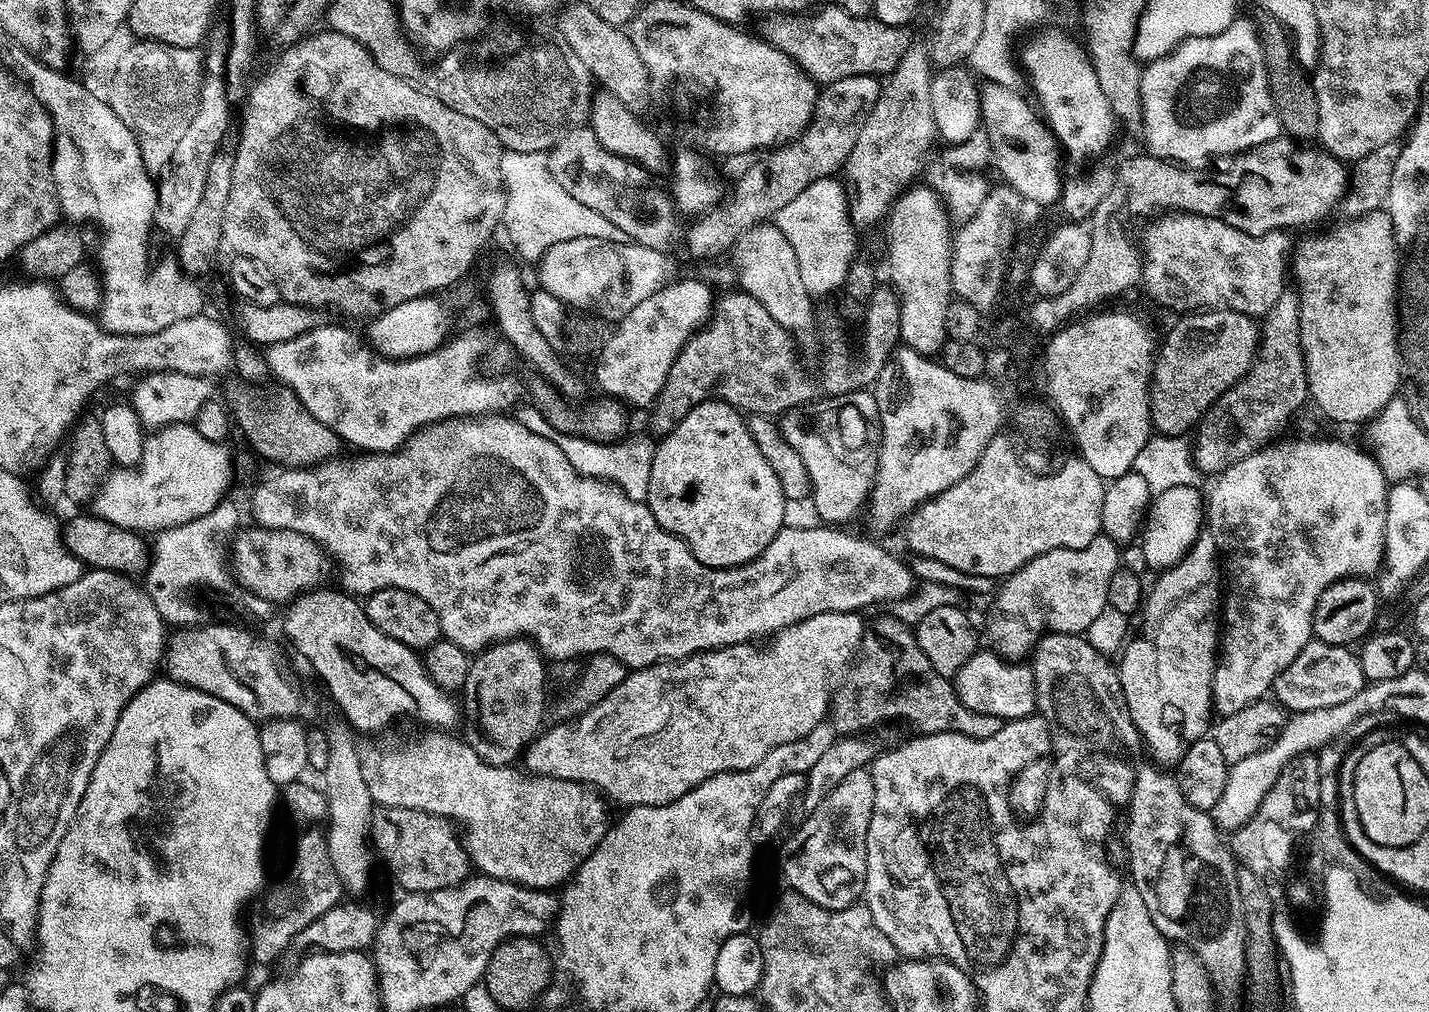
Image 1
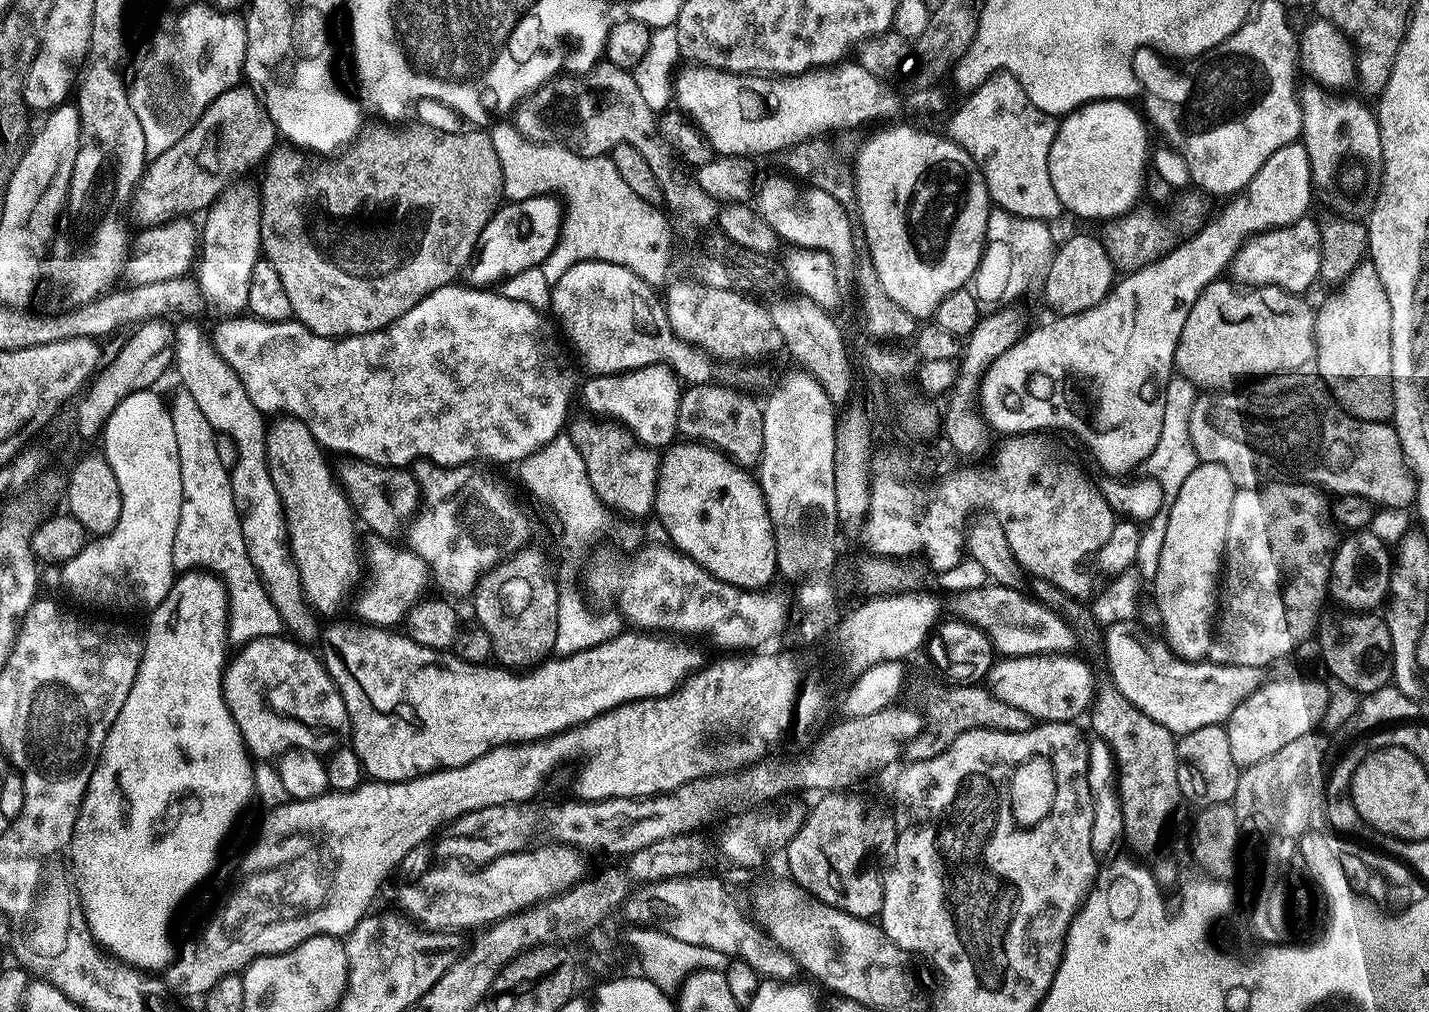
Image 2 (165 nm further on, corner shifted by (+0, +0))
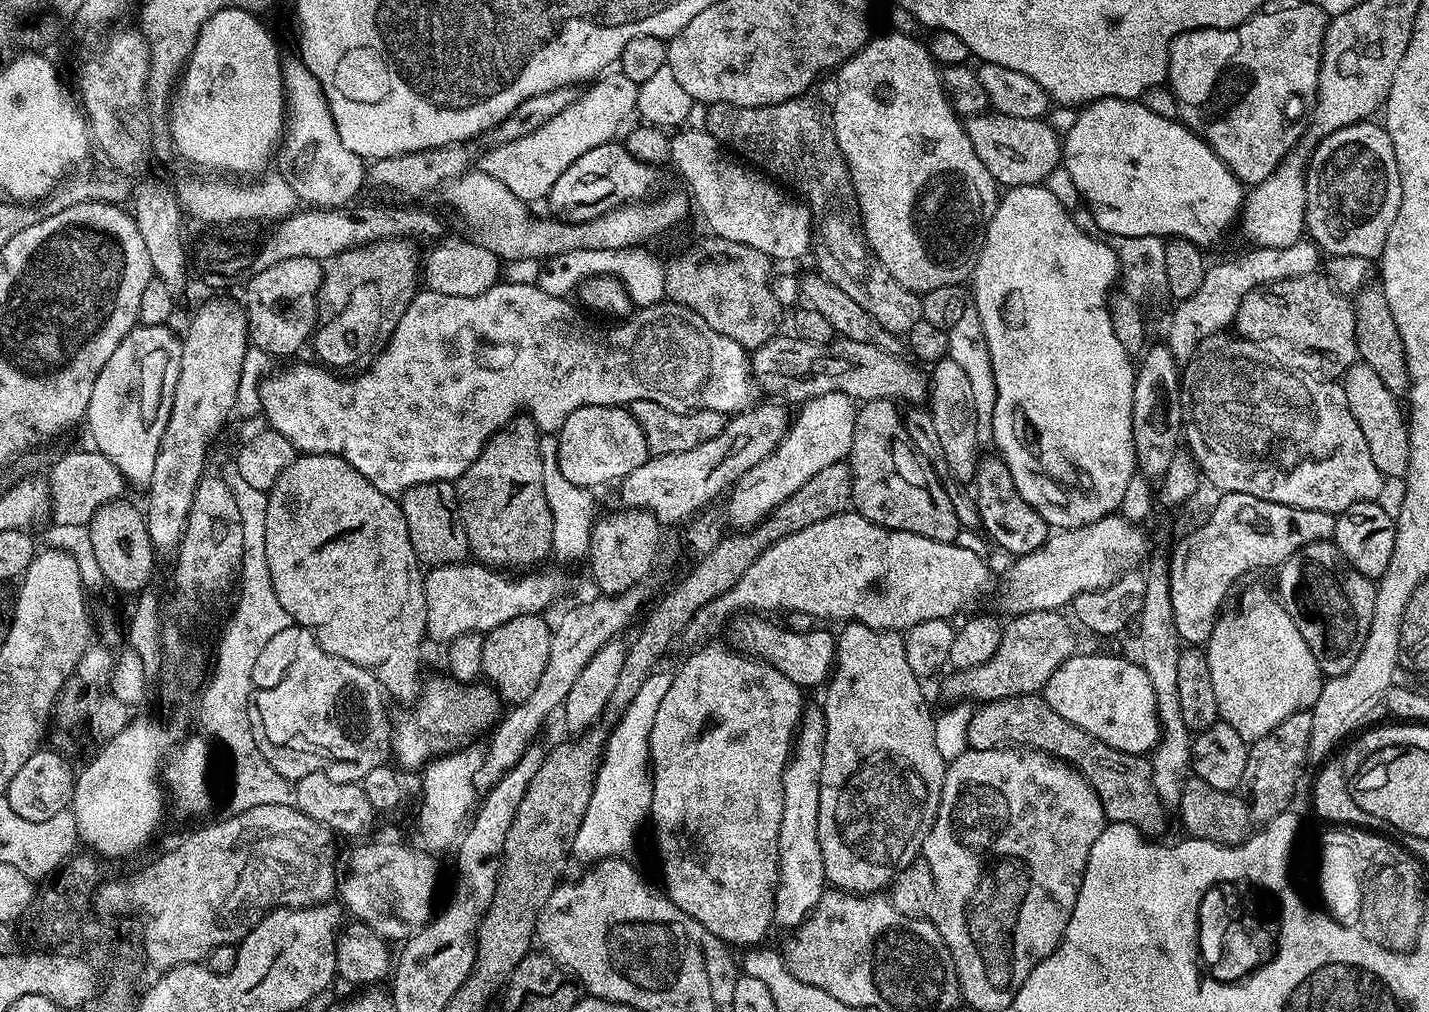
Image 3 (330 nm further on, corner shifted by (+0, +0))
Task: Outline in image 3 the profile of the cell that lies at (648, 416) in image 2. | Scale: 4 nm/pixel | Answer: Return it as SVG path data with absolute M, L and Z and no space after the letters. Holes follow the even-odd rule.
M582 406L574 414L564 416L564 425L558 433L560 441L554 444L556 461L562 476L574 486L596 490L599 484L619 482L631 471L649 460L646 438L627 407Z

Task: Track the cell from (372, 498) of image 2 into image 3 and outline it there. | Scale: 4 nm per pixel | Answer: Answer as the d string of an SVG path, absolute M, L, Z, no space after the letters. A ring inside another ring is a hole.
M452 482L415 484L402 494L406 526L411 536L416 558L426 566L463 563L470 554L469 539L460 521L456 501L456 486Z

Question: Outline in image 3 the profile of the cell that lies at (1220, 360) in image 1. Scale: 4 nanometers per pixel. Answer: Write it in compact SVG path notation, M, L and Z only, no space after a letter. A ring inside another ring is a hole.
M1319 271L1261 284L1246 294L1238 306L1234 328L1246 339L1282 339L1292 346L1304 344L1308 352L1320 352L1320 360L1329 373L1324 372L1332 378L1343 377L1351 364L1358 360L1353 301L1341 294L1327 275Z

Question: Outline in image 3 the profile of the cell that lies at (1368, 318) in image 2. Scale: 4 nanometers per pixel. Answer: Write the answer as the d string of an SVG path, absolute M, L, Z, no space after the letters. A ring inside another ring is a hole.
M1363 362L1351 364L1342 377L1342 387L1350 414L1354 414L1354 422L1358 422L1366 438L1366 446L1370 446L1374 466L1378 466L1381 477L1403 477L1408 470L1408 426L1401 401L1388 389L1386 382L1382 382L1382 378L1378 378L1378 374Z

